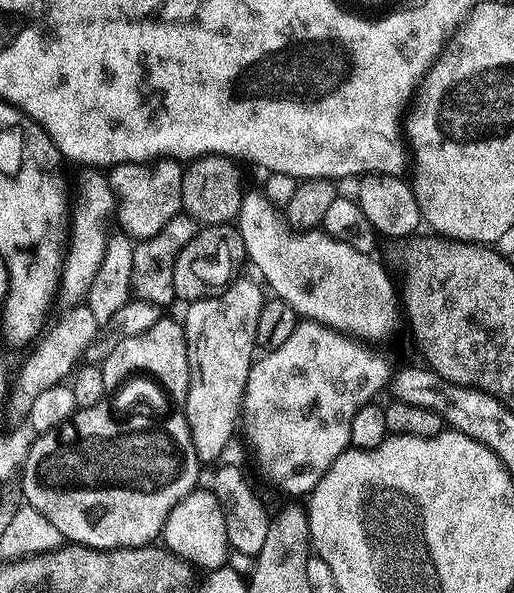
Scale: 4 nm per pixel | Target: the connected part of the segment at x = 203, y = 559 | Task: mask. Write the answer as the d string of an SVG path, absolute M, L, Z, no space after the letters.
M210 489L191 491L170 513L164 522L162 543L173 556L185 559L196 567L204 567L205 572L213 571L215 567L225 566L229 562L230 548L226 537L226 521L224 510L216 499L216 494Z

